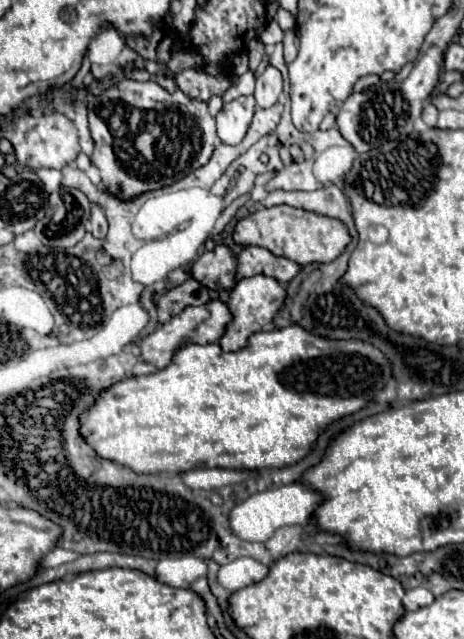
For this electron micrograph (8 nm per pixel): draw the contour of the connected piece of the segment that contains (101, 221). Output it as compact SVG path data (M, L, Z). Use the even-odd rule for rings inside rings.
M93 206L91 208L91 220L89 220L89 230L95 238L105 238L107 234L107 220L105 220L105 214L99 206Z

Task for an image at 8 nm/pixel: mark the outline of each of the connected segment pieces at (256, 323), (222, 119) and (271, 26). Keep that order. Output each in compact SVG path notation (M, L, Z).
M251 276L239 280L227 300L227 308L231 312L231 322L225 326L225 334L219 338L221 350L235 352L235 350L243 348L251 334L261 332L261 330L265 330L263 326L271 324L271 320L277 314L277 310L281 308L283 300L285 300L285 288L279 282L275 282L275 278Z
M239 96L225 104L217 114L217 134L225 144L239 144L251 124L255 108L253 96Z
M269 20L259 38L261 38L261 42L263 42L265 46L273 46L275 42L281 42L281 40L283 40L283 30L279 28L279 24L277 24L275 20Z

